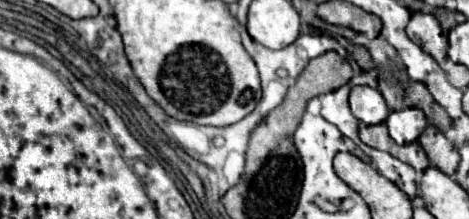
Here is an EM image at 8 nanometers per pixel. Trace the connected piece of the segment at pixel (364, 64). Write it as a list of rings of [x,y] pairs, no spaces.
[[[354,45],[354,49],[350,51],[350,55],[352,55],[352,59],[364,69],[364,71],[370,71],[370,69],[374,69],[374,63],[372,63],[372,57],[370,57],[370,53],[364,49],[364,47],[360,47],[360,45]]]

